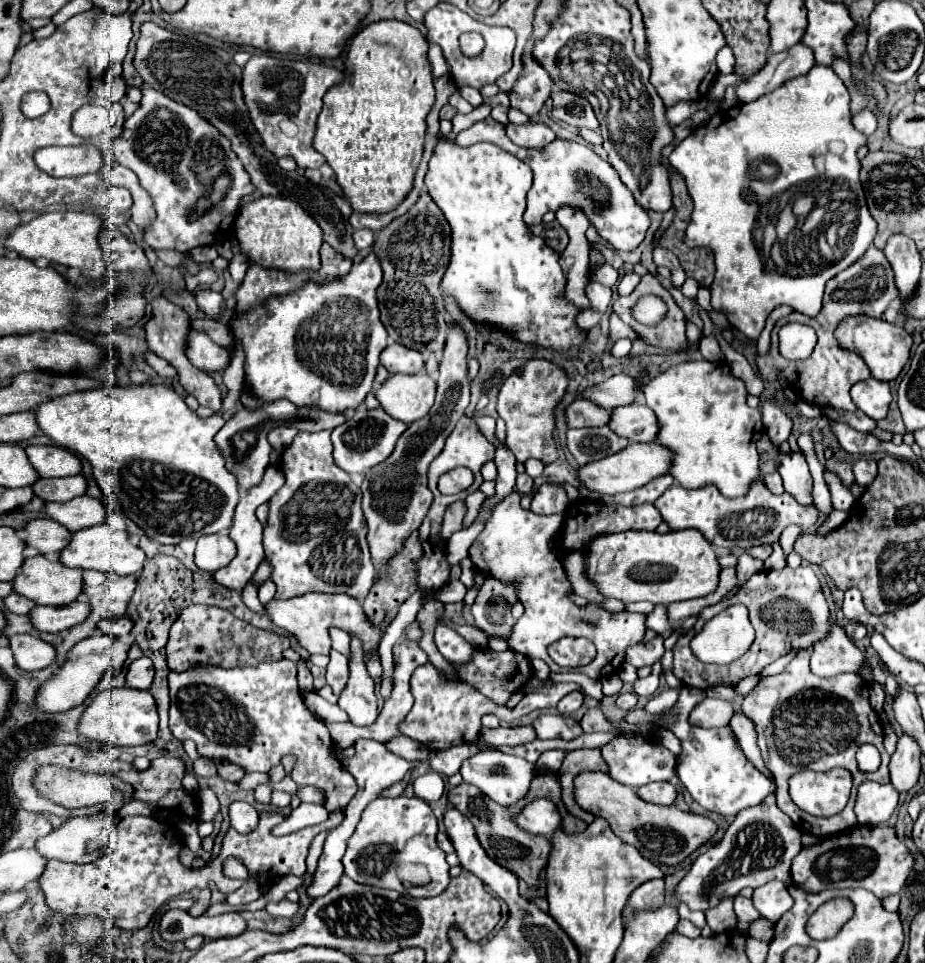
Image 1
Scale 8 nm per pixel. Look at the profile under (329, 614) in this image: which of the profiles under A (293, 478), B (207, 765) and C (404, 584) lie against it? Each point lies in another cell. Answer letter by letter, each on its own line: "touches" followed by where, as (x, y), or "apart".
A: touches (321, 592)
B: apart
C: touches (367, 616)

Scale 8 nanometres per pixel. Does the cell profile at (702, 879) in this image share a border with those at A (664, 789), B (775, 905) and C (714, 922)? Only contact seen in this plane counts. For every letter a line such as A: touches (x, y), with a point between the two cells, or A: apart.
A: apart
B: touches (772, 880)
C: touches (718, 904)

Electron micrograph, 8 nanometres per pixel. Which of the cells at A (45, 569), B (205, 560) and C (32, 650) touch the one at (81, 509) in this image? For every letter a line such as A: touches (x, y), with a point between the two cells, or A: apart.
A: apart
B: apart
C: apart

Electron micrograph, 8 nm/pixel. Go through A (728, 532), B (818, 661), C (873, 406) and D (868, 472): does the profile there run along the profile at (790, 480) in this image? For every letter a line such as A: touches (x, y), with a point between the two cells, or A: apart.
A: touches (797, 499)
B: apart
C: apart
D: apart

